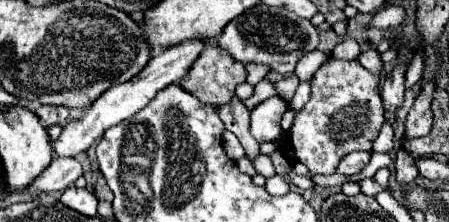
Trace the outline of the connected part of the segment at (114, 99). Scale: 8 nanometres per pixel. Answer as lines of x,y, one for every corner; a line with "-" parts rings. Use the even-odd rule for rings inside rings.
188,40
188,44
178,44
176,48
166,48
160,54
154,54
154,58
148,60
148,64
144,66
144,70
134,76
132,80
120,84
120,86
112,86
108,88
108,92
104,92
88,110
82,118
78,120
70,120
62,126
62,134
58,140
50,140
52,150
56,156
60,158
76,158
80,152
86,152
94,140
98,140
110,126
120,124
122,120
134,116
138,110
142,110
152,96
156,96
160,90
164,90
170,84
178,84
180,76
184,76
184,72
188,72
188,64
192,64
192,60
196,60
196,56
208,46
208,44
190,44
192,40

